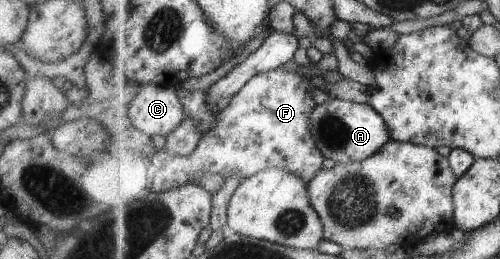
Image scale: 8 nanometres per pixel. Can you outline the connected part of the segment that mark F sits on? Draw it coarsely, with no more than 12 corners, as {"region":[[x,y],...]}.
{"region":[[281,67],[224,105],[193,154],[153,156],[152,191],[326,158],[311,80]]}

